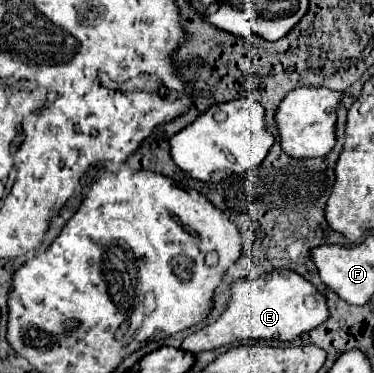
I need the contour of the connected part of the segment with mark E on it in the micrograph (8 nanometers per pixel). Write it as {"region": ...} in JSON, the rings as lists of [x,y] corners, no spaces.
{"region":[[[276,270],[256,280],[238,280],[232,286],[232,300],[226,312],[206,328],[190,334],[182,342],[182,350],[204,352],[220,346],[230,346],[248,340],[282,340],[292,342],[300,334],[318,328],[330,318],[326,296],[318,292],[314,284],[292,270]]]}

